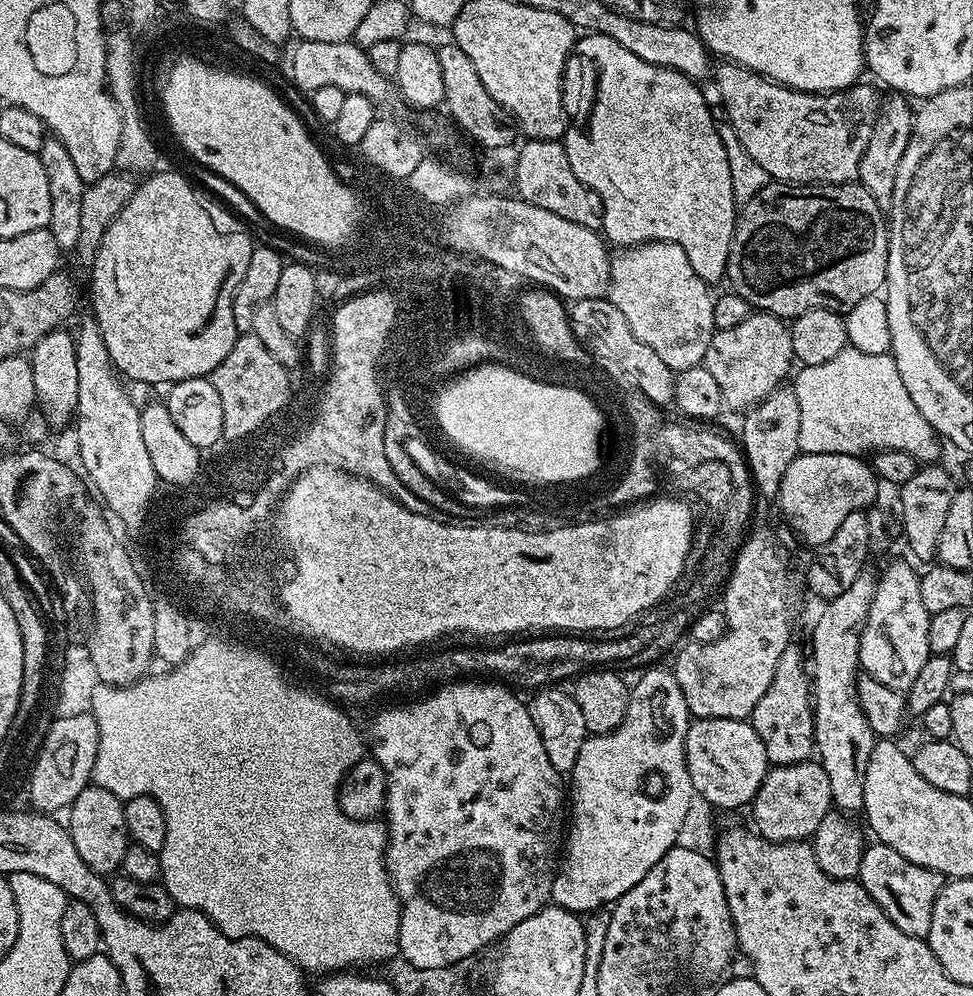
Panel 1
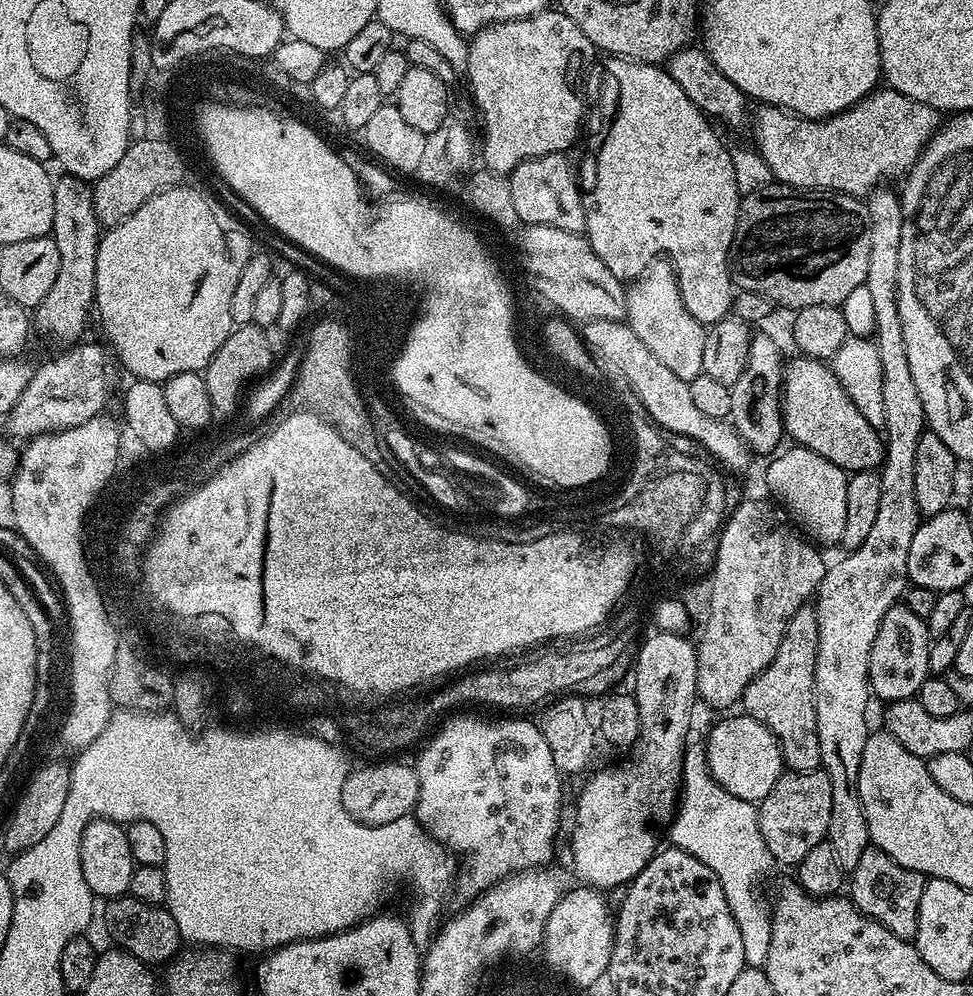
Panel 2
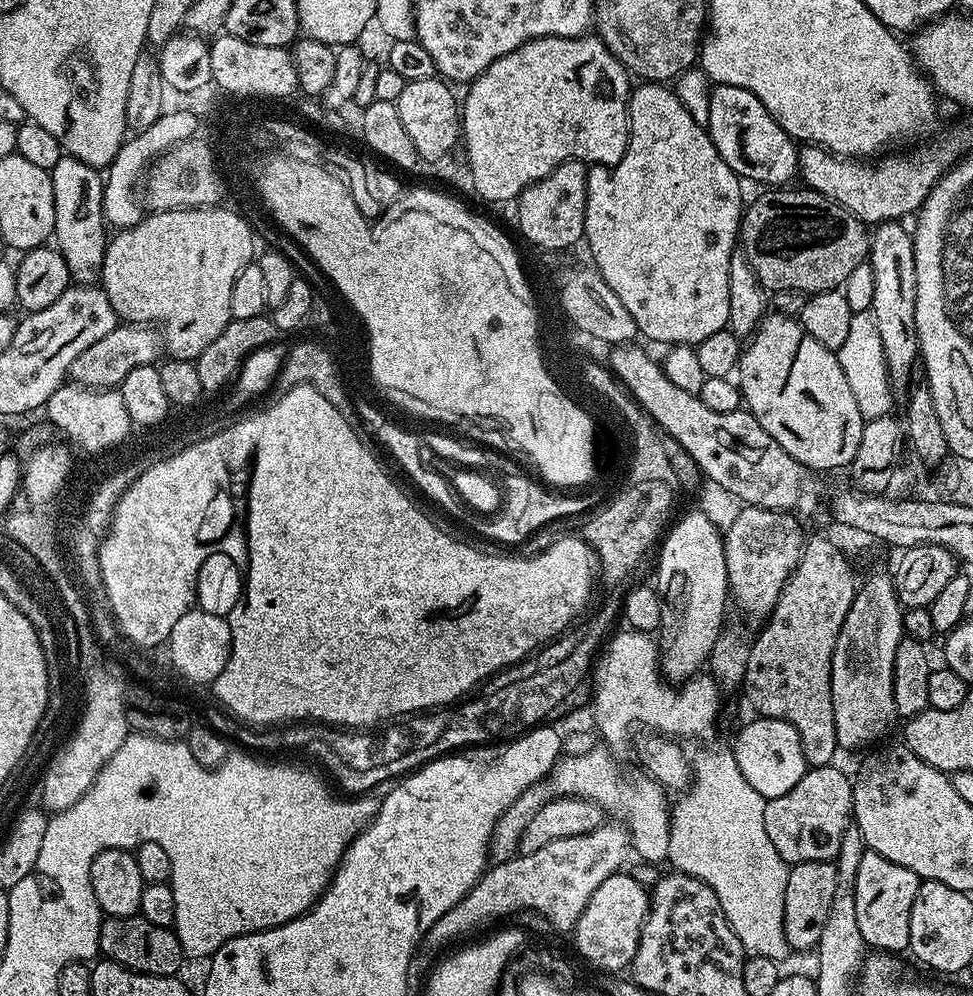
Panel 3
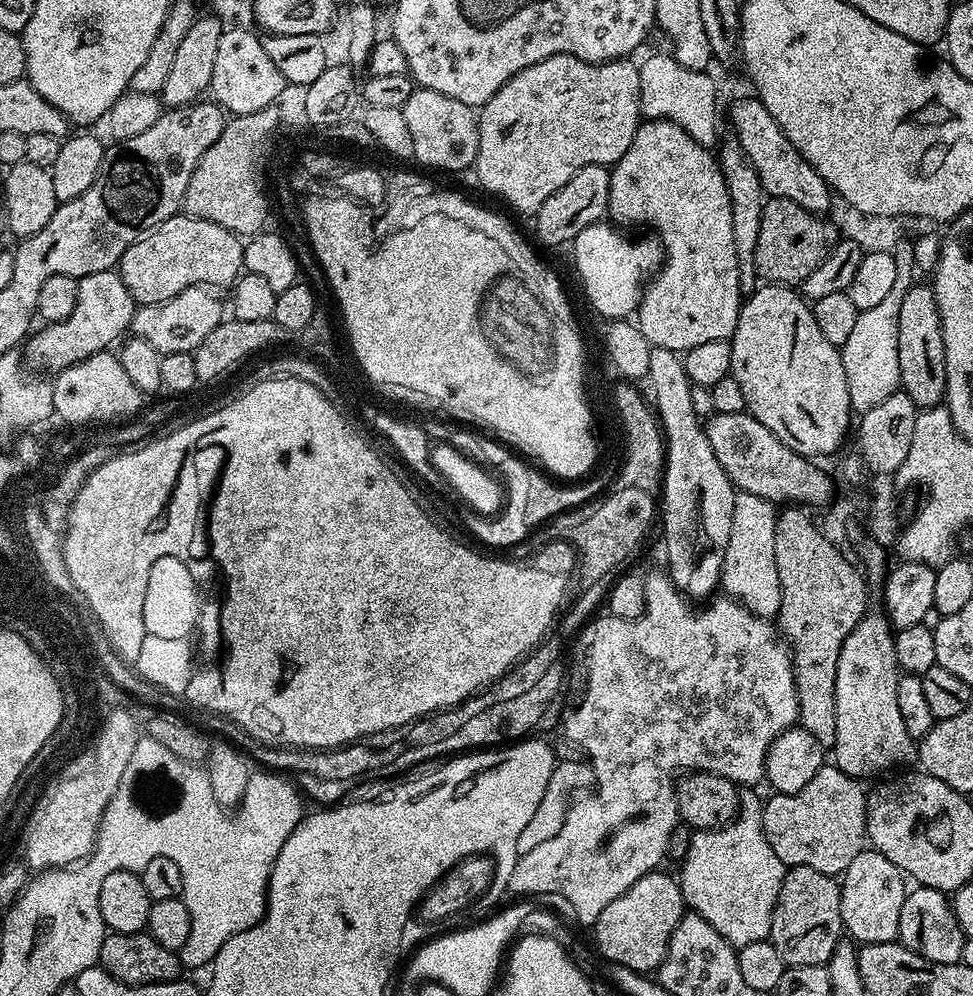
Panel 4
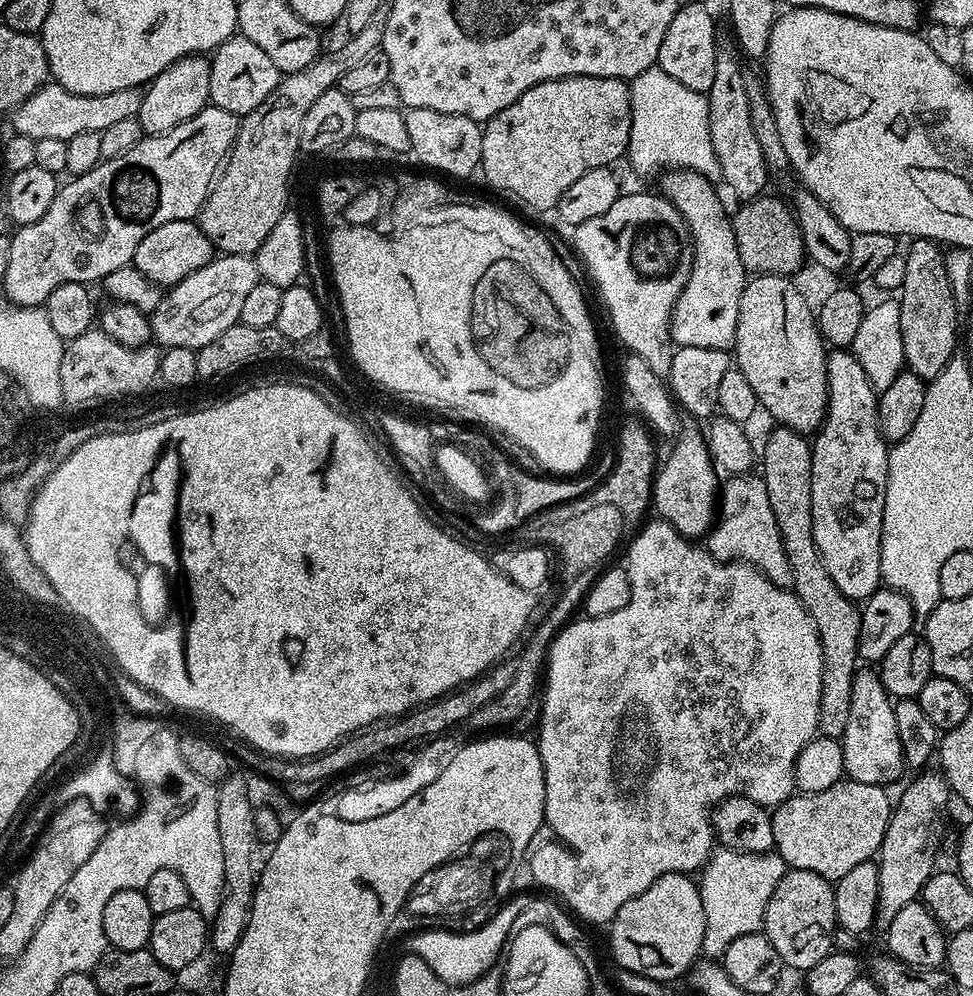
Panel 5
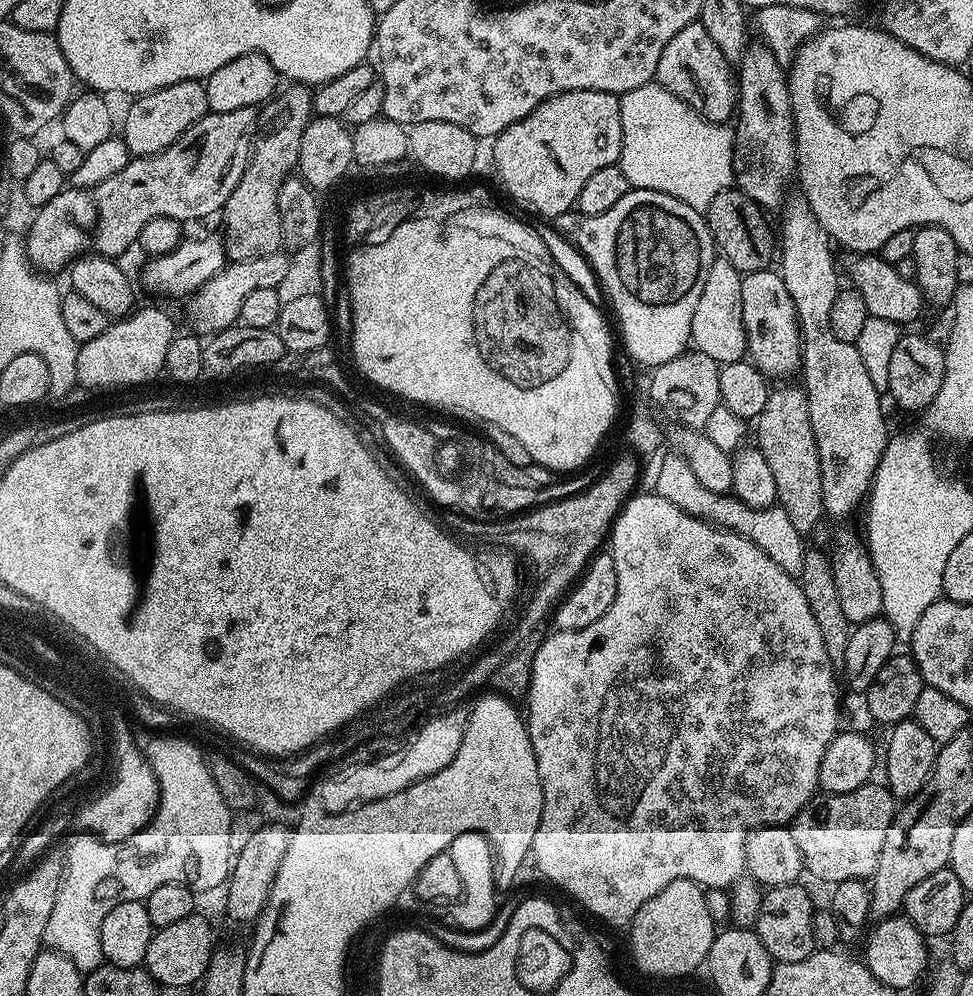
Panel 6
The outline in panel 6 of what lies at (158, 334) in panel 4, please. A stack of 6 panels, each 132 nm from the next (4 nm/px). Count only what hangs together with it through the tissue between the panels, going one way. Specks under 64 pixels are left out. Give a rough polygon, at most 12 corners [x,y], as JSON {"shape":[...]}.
{"shape":[[281,250],[225,263],[188,304],[207,338],[239,321],[254,290],[279,289],[292,264]]}

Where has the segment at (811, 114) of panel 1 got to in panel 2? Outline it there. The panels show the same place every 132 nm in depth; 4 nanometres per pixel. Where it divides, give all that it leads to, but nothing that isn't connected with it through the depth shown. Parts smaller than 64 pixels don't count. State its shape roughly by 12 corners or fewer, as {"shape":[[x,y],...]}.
{"shape":[[877,87],[825,120],[760,104],[779,183],[867,197],[907,177],[941,113]]}

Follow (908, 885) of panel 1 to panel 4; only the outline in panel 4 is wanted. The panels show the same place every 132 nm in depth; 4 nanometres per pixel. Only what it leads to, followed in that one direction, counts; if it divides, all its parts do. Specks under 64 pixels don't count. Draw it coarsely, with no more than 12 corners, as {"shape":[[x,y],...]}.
{"shape":[[875,848],[846,866],[844,932],[895,944],[906,877]]}

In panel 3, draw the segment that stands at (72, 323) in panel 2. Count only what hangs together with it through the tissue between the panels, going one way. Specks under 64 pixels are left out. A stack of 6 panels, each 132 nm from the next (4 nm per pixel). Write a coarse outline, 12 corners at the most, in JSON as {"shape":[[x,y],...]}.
{"shape":[[67,154],[50,171],[54,247],[96,284],[110,239],[105,177]]}

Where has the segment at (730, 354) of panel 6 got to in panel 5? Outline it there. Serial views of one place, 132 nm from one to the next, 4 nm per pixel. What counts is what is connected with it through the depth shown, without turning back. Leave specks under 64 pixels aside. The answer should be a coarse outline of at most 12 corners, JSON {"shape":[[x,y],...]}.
{"shape":[[707,176],[659,191],[692,236],[673,345],[731,349],[746,283],[732,217]]}

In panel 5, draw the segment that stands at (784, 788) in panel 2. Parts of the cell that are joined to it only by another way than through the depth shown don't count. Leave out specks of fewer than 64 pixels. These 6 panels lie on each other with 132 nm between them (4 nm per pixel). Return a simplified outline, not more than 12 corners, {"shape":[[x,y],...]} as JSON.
{"shape":[[845,778],[772,812],[789,869],[838,881],[879,853],[893,801]]}

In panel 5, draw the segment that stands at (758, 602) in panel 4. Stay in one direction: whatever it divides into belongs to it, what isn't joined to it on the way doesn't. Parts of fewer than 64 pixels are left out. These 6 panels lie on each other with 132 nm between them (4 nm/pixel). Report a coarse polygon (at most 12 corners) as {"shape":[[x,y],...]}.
{"shape":[[763,490],[724,492],[706,537],[716,560],[779,588],[794,570]]}

